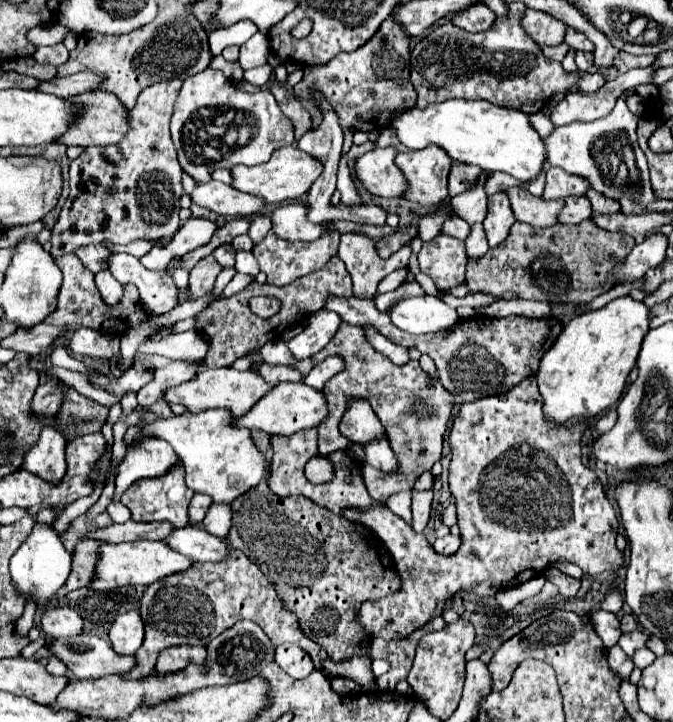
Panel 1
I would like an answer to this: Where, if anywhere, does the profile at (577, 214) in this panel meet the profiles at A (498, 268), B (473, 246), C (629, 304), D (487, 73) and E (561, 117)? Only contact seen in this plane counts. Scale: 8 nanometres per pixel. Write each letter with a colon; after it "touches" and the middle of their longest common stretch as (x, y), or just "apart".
A: touches (575, 223)
B: apart
C: apart
D: apart
E: apart

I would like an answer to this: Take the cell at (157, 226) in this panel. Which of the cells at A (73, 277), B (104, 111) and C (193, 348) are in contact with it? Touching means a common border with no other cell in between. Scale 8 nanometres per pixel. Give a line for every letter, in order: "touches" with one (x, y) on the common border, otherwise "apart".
A: touches (63, 254)
B: touches (116, 142)
C: apart

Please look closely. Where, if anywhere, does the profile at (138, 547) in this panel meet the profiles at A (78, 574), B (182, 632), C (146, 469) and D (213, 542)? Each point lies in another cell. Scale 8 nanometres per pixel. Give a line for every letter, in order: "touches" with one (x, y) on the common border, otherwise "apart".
A: touches (96, 564)
B: touches (171, 574)
C: apart
D: touches (179, 551)

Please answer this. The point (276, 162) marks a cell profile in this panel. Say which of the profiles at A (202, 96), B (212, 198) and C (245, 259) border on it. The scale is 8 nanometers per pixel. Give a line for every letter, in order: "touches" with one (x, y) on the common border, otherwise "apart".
A: touches (261, 162)
B: touches (252, 193)
C: apart

